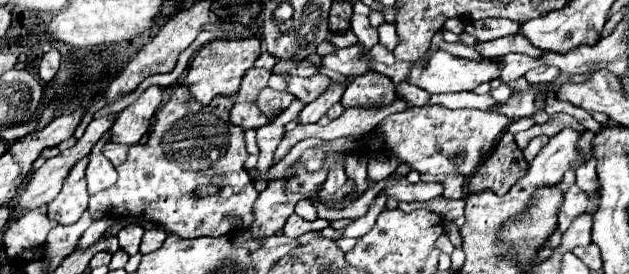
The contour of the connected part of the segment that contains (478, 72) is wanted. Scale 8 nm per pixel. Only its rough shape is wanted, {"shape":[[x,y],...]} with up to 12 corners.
{"shape":[[434,53],[408,83],[428,93],[500,79],[500,61]]}

